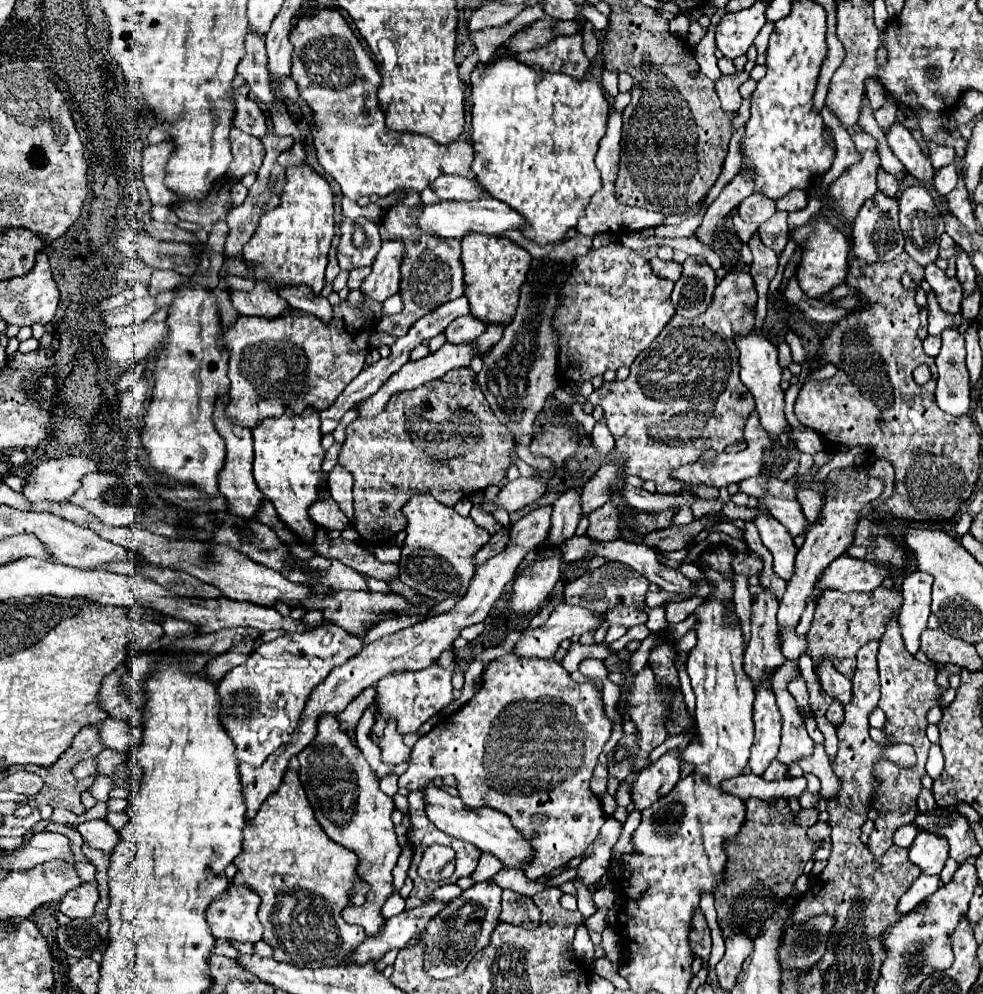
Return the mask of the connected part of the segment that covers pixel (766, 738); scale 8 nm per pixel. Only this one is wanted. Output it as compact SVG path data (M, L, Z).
M764 680L756 688L754 700L754 744L748 766L752 774L762 776L780 748L780 712L770 682Z

